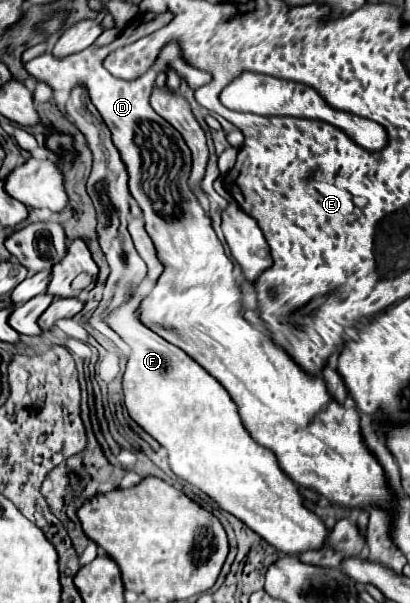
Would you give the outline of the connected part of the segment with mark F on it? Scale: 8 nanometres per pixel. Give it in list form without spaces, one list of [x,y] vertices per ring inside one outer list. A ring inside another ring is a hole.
[[[140,298],[126,302],[118,306],[114,312],[110,312],[106,320],[108,326],[132,348],[132,354],[128,358],[128,366],[124,372],[124,386],[122,386],[124,406],[130,418],[138,426],[142,426],[162,448],[166,448],[170,458],[170,468],[176,476],[198,486],[212,500],[216,500],[222,510],[240,518],[250,530],[254,530],[270,546],[274,546],[280,552],[296,554],[296,556],[306,550],[324,548],[328,538],[328,530],[324,522],[310,508],[304,506],[298,486],[292,482],[288,474],[280,470],[274,452],[256,444],[252,436],[244,430],[242,418],[238,414],[238,406],[234,404],[226,388],[216,378],[212,378],[202,366],[198,366],[198,362],[194,362],[186,352],[182,352],[180,348],[172,346],[150,328],[146,328],[138,320],[138,314],[136,314],[138,306],[140,306]]]

